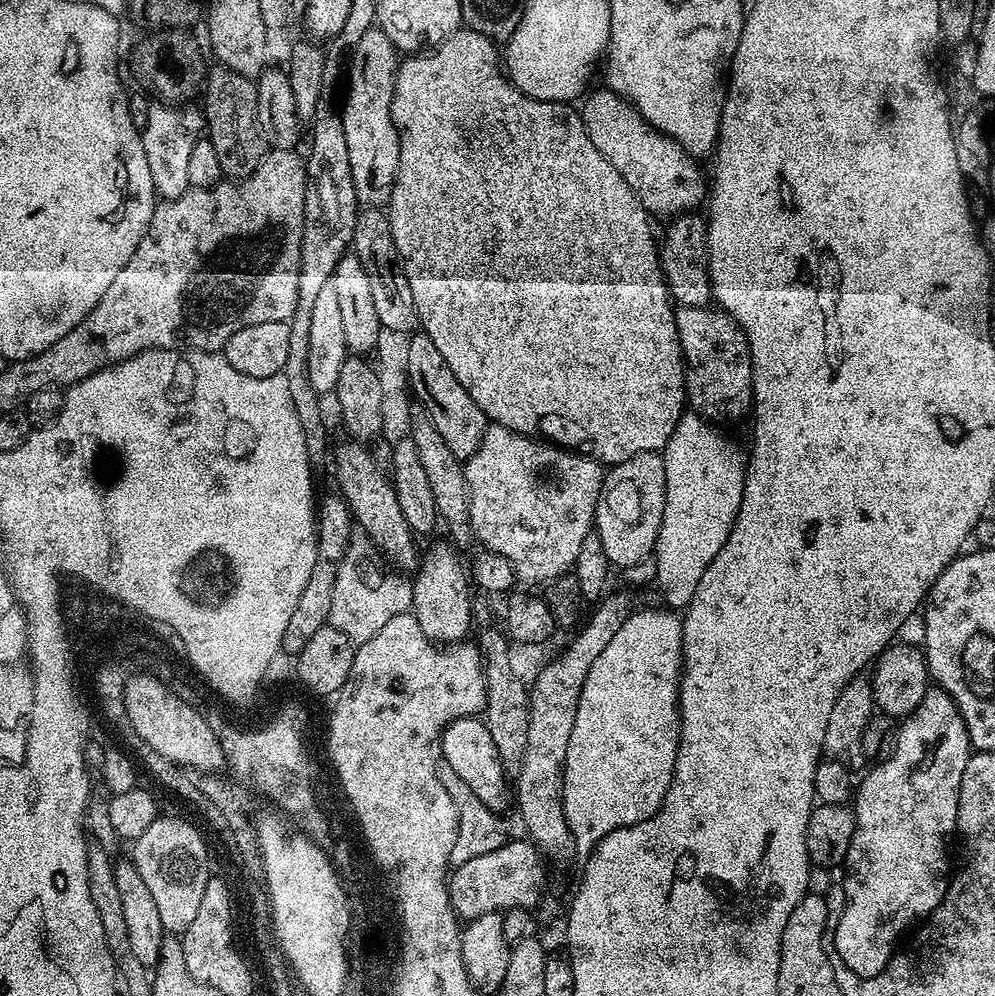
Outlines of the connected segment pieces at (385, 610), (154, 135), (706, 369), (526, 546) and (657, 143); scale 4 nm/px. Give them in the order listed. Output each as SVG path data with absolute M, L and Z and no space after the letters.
M349 551L340 561L340 569L334 582L334 602L330 602L328 624L342 630L353 645L365 644L390 618L409 611L412 607L412 597L407 583L403 584L395 571L387 572L376 560L368 560L364 552Z
M160 106L152 108L142 120L140 144L146 154L146 166L150 168L150 178L156 187L157 197L161 201L176 200L183 192L189 191L190 185L186 178L186 169L190 163L190 150L194 138L202 132L202 112L199 107Z
M680 306L675 313L680 349L686 365L686 400L691 411L709 422L736 420L747 412L749 415L753 407L752 355L743 328L727 312L712 306Z
M489 423L488 429L484 432L484 437L482 438L482 442L480 443L480 448L473 456L469 456L466 463L464 464L464 477L466 478L466 482L468 483L468 501L470 502L470 518L472 519L472 535L475 537L477 541L481 540L483 547L487 549L489 552L493 552L494 554L502 554L502 558L506 558L510 562L510 566L514 566L514 570L516 571L516 579L517 581L526 583L528 586L536 586L532 584L540 584L539 586L547 585L549 582L553 580L557 580L560 576L565 575L575 565L576 559L578 558L578 550L582 550L582 542L586 542L586 538L593 531L594 521L596 518L596 504L599 502L600 492L603 490L606 485L606 468L603 463L599 459L593 458L591 455L588 456L575 456L572 452L563 452L560 448L555 448L552 444L539 444L536 440L531 440L533 437L531 435L525 434L523 432L512 432L509 428L503 428L500 424Z
M601 90L583 101L582 115L584 129L594 142L598 154L626 178L630 190L634 190L642 206L653 217L668 216L675 218L681 214L691 213L705 203L706 176L700 173L697 157L664 133L659 132L644 121L643 116L622 99L617 92Z

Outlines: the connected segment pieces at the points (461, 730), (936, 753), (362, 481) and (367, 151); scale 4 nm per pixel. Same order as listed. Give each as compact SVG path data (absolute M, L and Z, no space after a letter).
M469 718L466 720L455 720L444 729L444 737L440 739L440 754L443 763L474 794L478 794L478 802L482 802L492 812L503 813L503 808L510 804L510 780L508 782L504 763L498 758L498 746L494 746L494 738L490 738L490 730L485 726L483 719Z
M939 686L929 687L927 694L922 698L922 702L915 708L909 716L903 717L896 734L896 747L892 749L892 756L888 760L881 760L864 776L864 781L859 781L858 787L854 792L854 811L856 813L856 825L854 826L854 838L850 842L850 850L846 861L848 868L848 877L842 881L844 889L844 909L842 910L842 922L838 922L838 930L830 938L831 947L838 950L838 955L842 957L842 962L854 970L854 974L859 976L876 976L883 968L890 963L894 953L897 951L896 943L900 940L900 935L911 929L917 922L923 921L932 915L942 902L942 898L948 892L950 883L950 868L948 872L948 835L957 831L956 819L958 818L958 794L960 793L960 783L962 774L966 770L966 762L972 755L974 749L968 731L966 722L958 710L958 706L952 700L949 692L945 692Z
M347 442L340 449L335 449L334 462L336 458L336 484L339 495L344 497L348 503L348 508L352 511L352 520L364 530L365 534L397 564L395 567L415 569L418 564L418 552L416 556L416 540L411 526L406 522L406 517L402 514L402 506L398 506L396 491L392 489L391 479L380 469L380 464L367 452L365 445L360 442Z
M379 26L368 28L354 48L360 52L388 52L385 56L351 57L351 67L346 72L348 93L344 96L344 108L342 106L339 113L342 129L345 130L350 174L353 175L359 203L383 209L392 198L400 153L400 133L392 121L392 82L398 56L393 51L390 38Z

